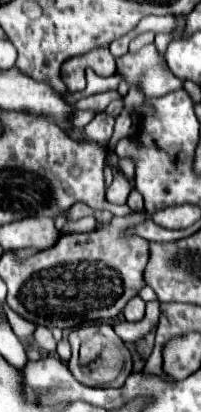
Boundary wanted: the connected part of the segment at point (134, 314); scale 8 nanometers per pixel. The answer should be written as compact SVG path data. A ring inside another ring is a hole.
M132 297L128 303L126 303L126 309L124 309L124 317L126 321L140 321L144 317L144 301L140 297Z

